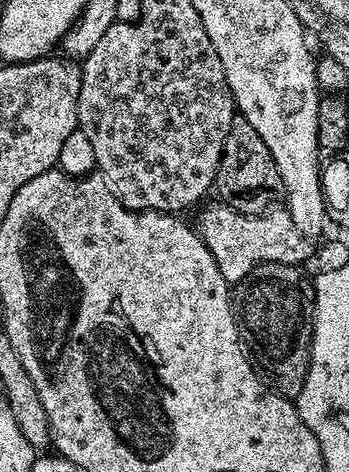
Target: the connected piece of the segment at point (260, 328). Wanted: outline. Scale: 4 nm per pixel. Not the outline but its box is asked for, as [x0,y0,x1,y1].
[231,262,316,400]

